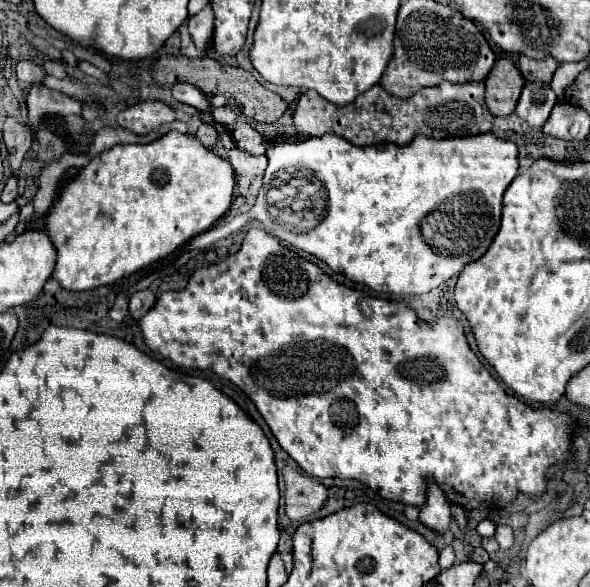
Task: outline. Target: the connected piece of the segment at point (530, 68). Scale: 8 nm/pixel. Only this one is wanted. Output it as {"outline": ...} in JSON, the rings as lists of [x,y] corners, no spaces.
{"outline":[[[519,56],[519,70],[527,82],[539,82],[549,84],[555,74],[557,62],[549,56],[545,60],[531,60],[527,56]]]}

